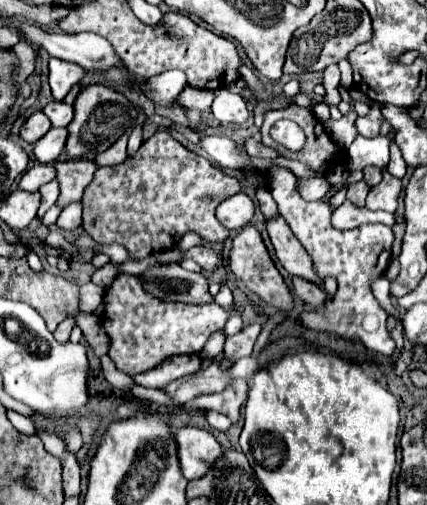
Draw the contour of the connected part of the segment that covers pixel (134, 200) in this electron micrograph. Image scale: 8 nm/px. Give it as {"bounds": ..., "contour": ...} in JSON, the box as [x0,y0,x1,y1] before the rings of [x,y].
{"bounds":[83,132,241,260],"contour":[[[155,132],[141,144],[133,158],[127,158],[117,166],[103,166],[97,170],[93,182],[83,194],[83,228],[97,244],[121,244],[129,252],[131,260],[143,260],[149,254],[175,248],[189,230],[199,232],[203,240],[225,242],[229,230],[225,230],[225,226],[221,226],[221,222],[215,218],[215,208],[239,190],[241,184],[237,176],[229,176],[215,168],[207,158],[189,152],[171,134]]]}

